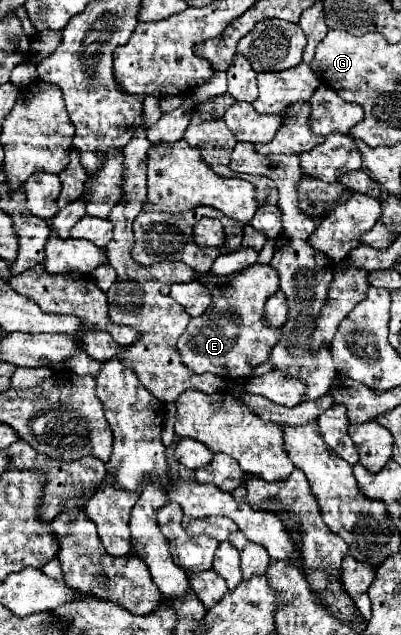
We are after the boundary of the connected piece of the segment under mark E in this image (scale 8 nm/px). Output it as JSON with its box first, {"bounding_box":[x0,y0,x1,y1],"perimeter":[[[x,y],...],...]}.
{"bounding_box":[179,263,279,381],"perimeter":[[[253,263],[231,275],[205,273],[201,283],[211,291],[211,305],[201,315],[189,321],[187,331],[179,337],[183,363],[193,373],[215,373],[229,381],[249,377],[255,365],[267,361],[271,345],[279,339],[271,327],[263,323],[265,301],[279,291],[279,277],[271,265]]]}

